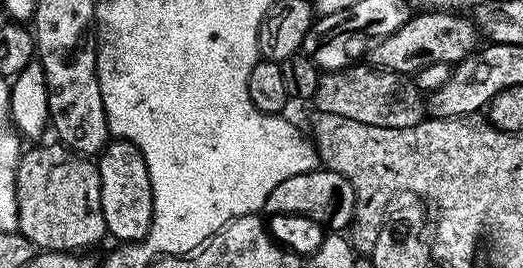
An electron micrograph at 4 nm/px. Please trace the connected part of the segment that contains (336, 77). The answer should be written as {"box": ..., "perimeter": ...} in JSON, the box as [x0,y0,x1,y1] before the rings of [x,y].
{"box":[312,65,424,129],"perimeter":[[[355,65],[319,74],[312,103],[318,111],[349,117],[360,121],[360,125],[380,125],[388,129],[408,129],[424,118],[424,95],[413,78],[373,65]]]}

